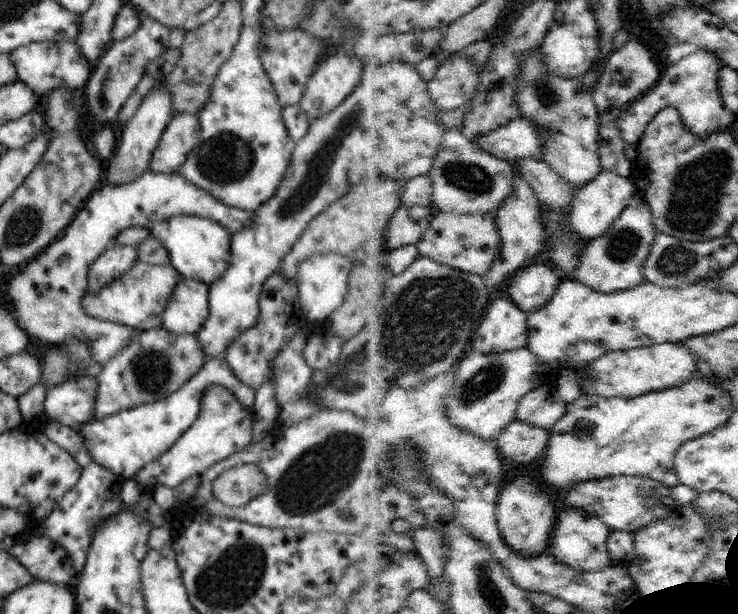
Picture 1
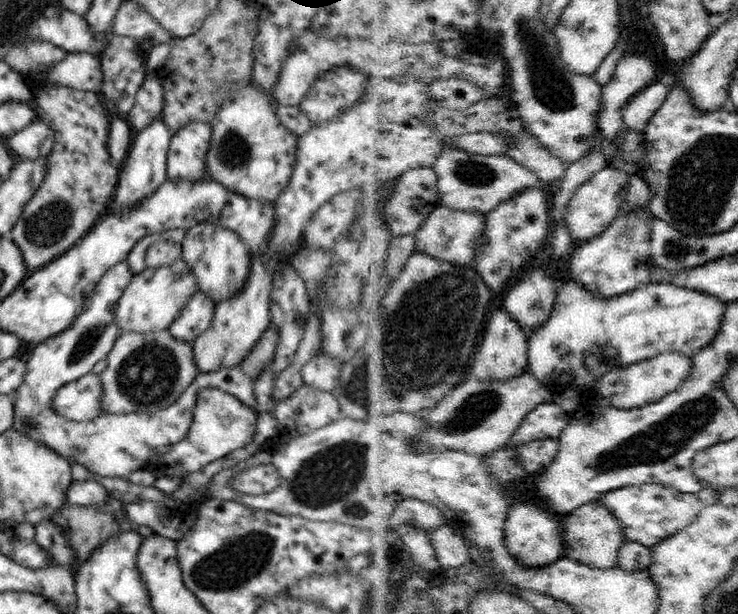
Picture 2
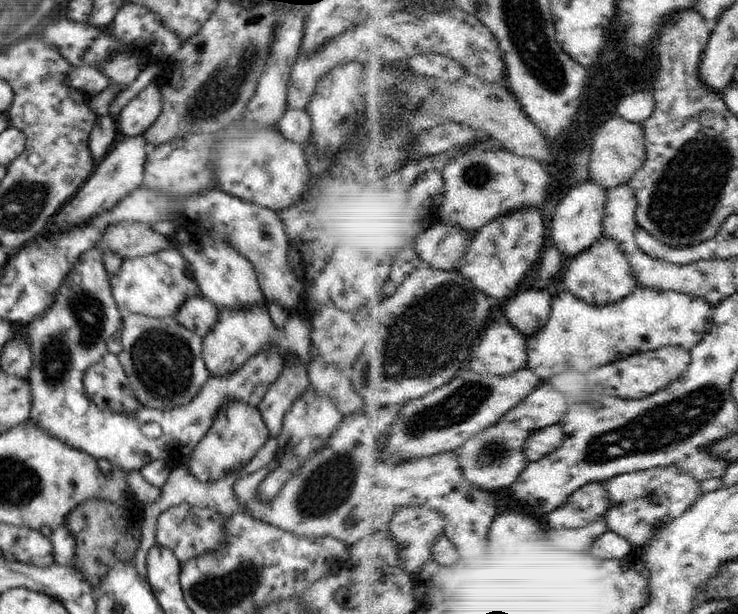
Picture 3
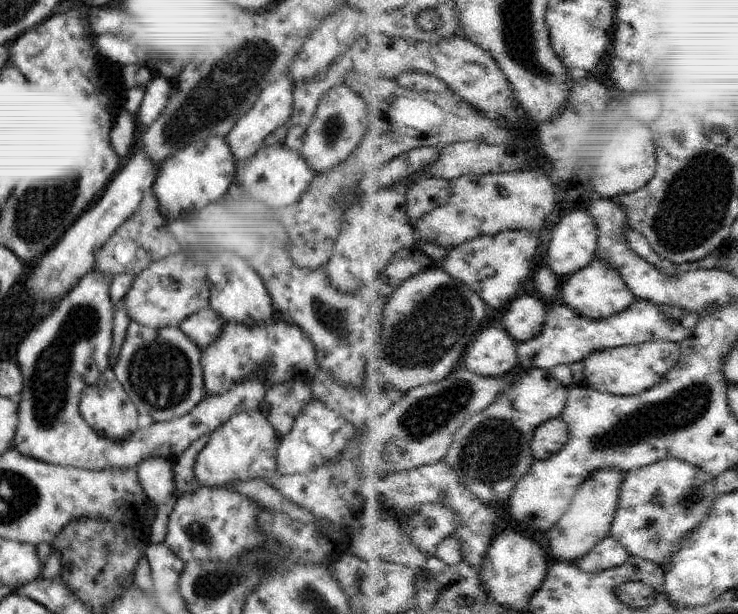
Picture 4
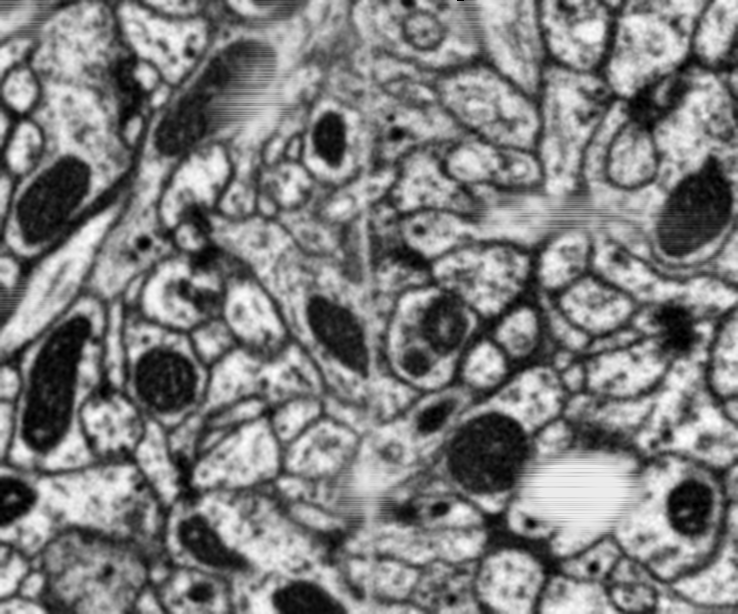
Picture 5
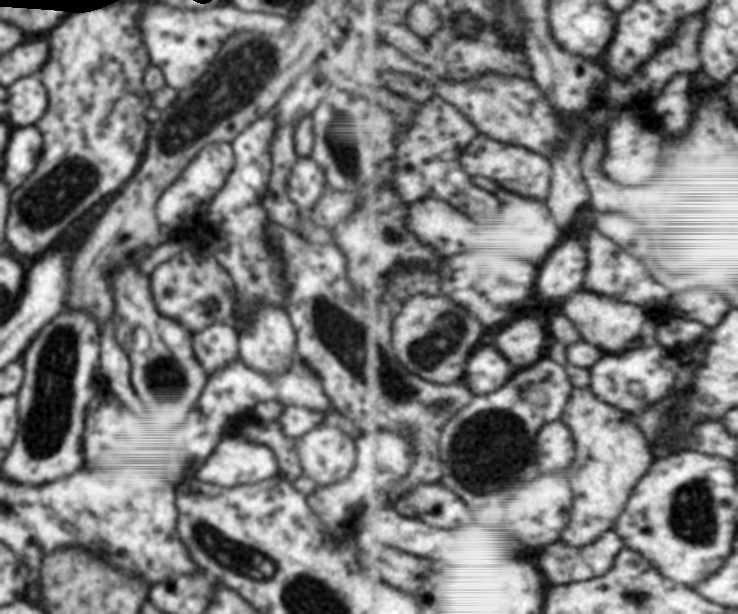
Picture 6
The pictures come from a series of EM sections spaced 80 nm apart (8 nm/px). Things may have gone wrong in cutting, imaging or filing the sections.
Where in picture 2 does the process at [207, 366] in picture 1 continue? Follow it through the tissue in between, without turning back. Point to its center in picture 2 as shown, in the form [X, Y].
[115, 445]

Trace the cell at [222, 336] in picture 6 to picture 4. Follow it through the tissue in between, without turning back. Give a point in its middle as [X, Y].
[203, 328]

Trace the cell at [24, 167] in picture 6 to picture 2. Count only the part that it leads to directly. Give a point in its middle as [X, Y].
[36, 144]

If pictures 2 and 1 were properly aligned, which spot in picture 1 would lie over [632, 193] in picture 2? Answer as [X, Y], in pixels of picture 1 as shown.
[626, 205]

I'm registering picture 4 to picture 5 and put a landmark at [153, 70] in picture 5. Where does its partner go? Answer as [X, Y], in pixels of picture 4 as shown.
[154, 73]

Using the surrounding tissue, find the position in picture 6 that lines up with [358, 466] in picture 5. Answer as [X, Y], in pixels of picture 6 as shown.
[358, 463]

